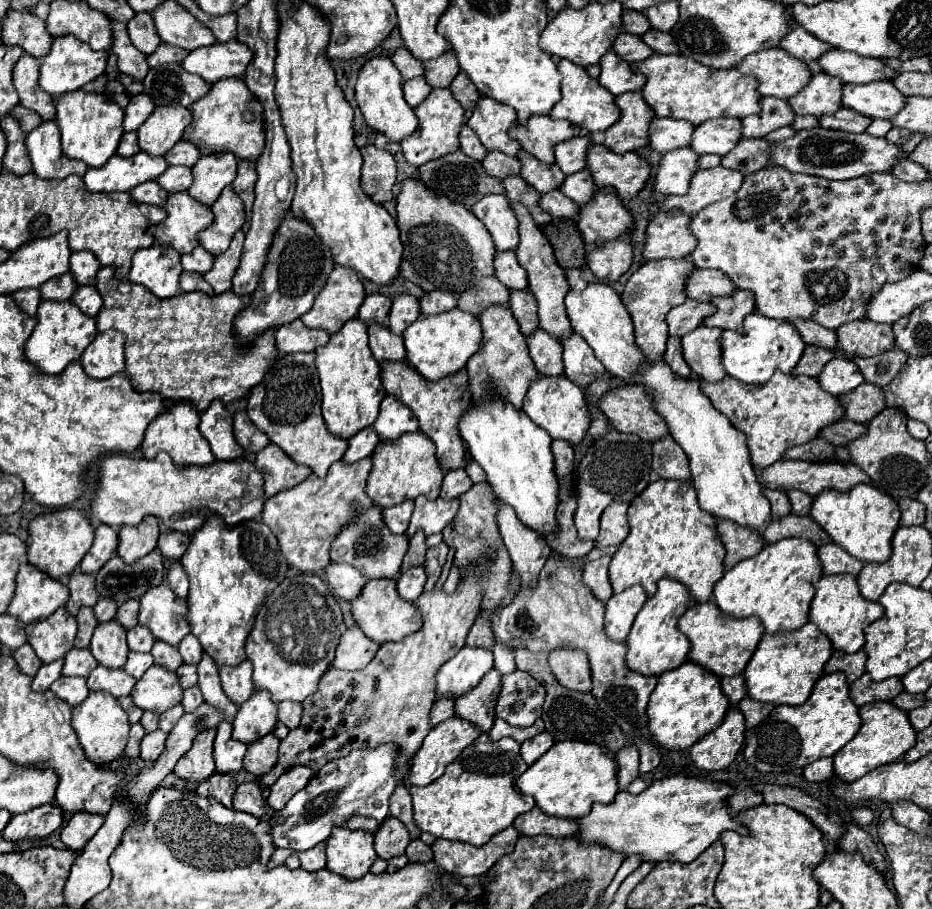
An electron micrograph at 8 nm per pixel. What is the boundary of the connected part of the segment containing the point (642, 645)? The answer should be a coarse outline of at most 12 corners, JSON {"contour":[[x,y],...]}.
{"contour":[[672,578],[638,612],[628,666],[658,676],[688,660],[692,648],[678,630],[694,604]]}

